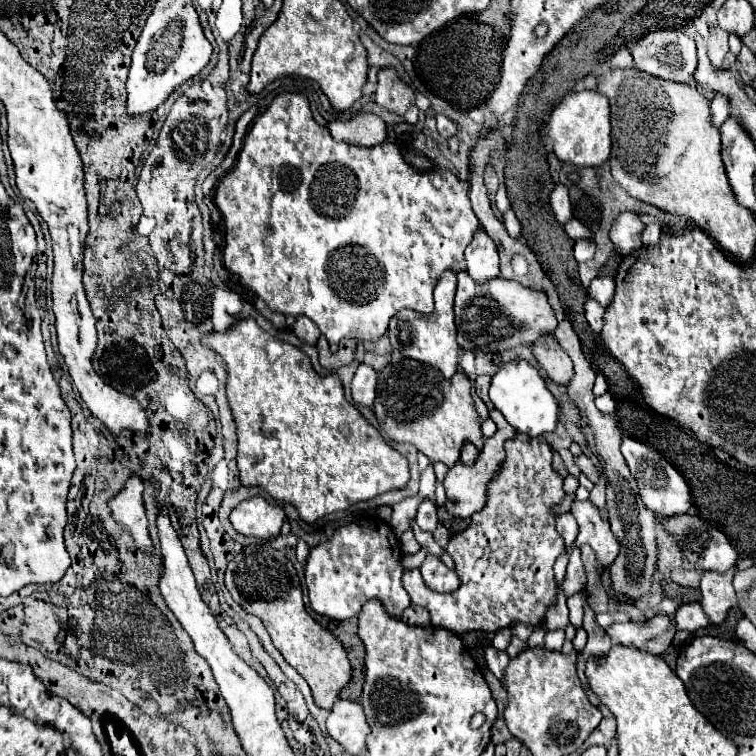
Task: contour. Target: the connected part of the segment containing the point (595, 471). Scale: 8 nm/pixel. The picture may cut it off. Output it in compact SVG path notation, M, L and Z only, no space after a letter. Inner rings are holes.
M581 455L581 457L577 457L577 465L581 467L581 471L593 481L593 483L597 483L599 481L599 475L601 475L601 471L599 471L599 467L597 467L597 463L595 461L591 461L587 455Z

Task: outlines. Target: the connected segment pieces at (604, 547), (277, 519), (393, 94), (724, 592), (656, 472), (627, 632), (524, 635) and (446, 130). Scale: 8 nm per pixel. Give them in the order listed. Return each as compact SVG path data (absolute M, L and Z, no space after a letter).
M575 499L571 505L571 513L579 525L579 535L575 539L575 545L577 547L581 547L583 543L591 545L597 553L599 565L609 567L619 553L619 545L615 535L611 533L611 527L605 515L589 499L587 501Z
M261 495L241 501L231 511L231 525L235 531L259 539L273 539L279 535L281 525L285 523L283 507L271 505Z
M391 67L379 71L379 83L375 91L377 105L409 121L409 117L417 117L417 105L413 99L415 99L413 89L407 83L403 83Z
M737 569L729 573L703 573L701 577L701 607L709 617L711 626L720 625L725 621L725 615L731 607L737 607L737 595L731 585L733 575Z
M625 437L623 439L623 445L621 445L621 451L625 455L625 461L631 469L631 475L635 477L637 485L639 485L639 495L641 495L641 501L645 503L645 507L657 515L665 515L665 517L673 517L673 515L679 515L679 513L685 513L689 507L691 507L691 493L689 493L689 487L685 483L685 479L677 473L677 469L663 457L659 455L655 449L631 439L631 437Z
M659 613L645 623L615 623L607 631L607 635L613 639L613 643L623 643L623 645L637 645L637 649L645 651L647 641L655 639L657 635L663 635L665 629L669 629L671 617L665 613Z
M513 623L510 627L512 635L526 642L532 634L534 627L524 623Z
M437 115L437 131L439 131L441 137L449 139L449 137L453 137L457 133L457 127L455 127L455 123L449 117Z

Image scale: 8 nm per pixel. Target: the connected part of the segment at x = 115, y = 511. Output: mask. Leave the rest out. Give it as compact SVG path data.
M133 473L127 479L125 487L109 499L109 509L113 519L131 533L135 545L141 551L153 555L155 547L149 535L149 525L147 525L147 515L143 505L143 479Z

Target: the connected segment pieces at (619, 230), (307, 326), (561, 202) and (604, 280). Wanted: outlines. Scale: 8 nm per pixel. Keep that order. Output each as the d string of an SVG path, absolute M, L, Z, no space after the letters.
M621 213L613 227L611 227L611 241L615 245L615 249L625 257L637 249L641 249L641 233L643 233L643 223L639 221L639 217L635 213Z
M299 315L299 317L295 319L293 331L295 331L295 335L297 335L299 339L303 339L303 341L307 341L307 343L311 343L311 345L315 345L317 339L319 339L319 329L317 329L317 325L313 325L313 321L311 321L309 317L305 317L305 315Z
M557 185L551 193L551 209L561 225L565 225L569 219L573 219L571 203L569 203L569 191L565 185Z
M595 277L589 285L589 295L607 309L615 295L615 281L611 277Z

